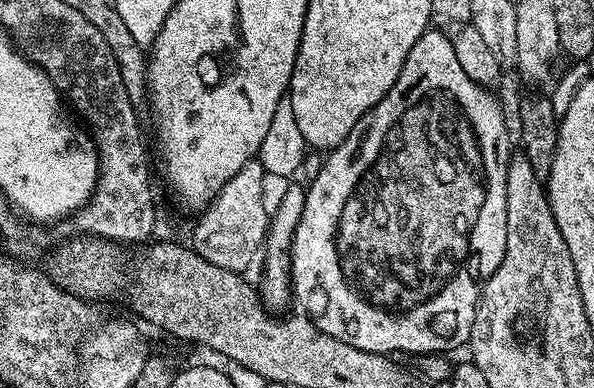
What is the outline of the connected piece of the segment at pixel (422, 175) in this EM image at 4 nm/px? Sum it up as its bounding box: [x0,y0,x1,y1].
[289,30,511,354]

